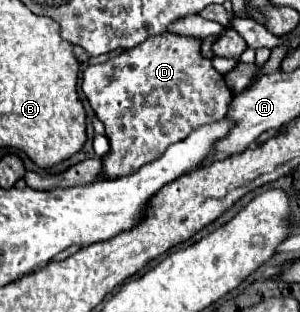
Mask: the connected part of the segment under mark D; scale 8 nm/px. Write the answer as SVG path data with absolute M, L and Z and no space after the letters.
M163 33L149 37L147 41L123 51L117 57L107 59L99 65L89 65L83 73L83 93L89 99L95 115L101 119L107 131L111 153L103 157L103 175L117 179L135 173L145 163L159 159L165 149L177 141L183 141L195 127L219 121L227 115L233 101L233 93L225 85L221 73L215 71L213 63L199 53L201 41L195 37Z

